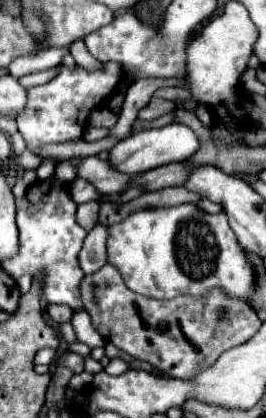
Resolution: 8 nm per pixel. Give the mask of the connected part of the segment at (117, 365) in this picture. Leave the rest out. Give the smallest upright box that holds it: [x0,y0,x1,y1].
[104,358,128,376]

